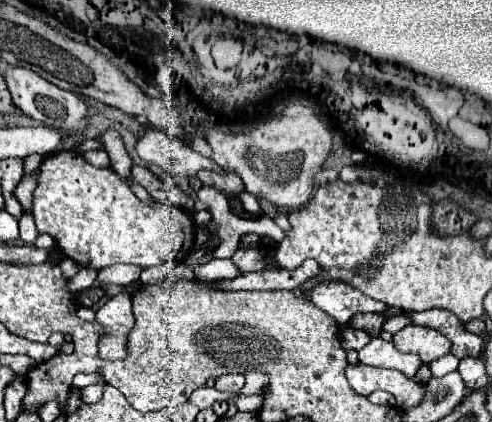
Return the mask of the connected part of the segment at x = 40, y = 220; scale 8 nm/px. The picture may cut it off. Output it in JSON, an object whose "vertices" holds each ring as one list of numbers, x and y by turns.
{"vertices":[[74,149,54,153,42,163,32,215,38,231,52,235,64,255,96,271,114,263,154,267,174,259,182,261,196,241,196,225,188,211,160,201,152,205,140,201,114,169,94,167]]}

